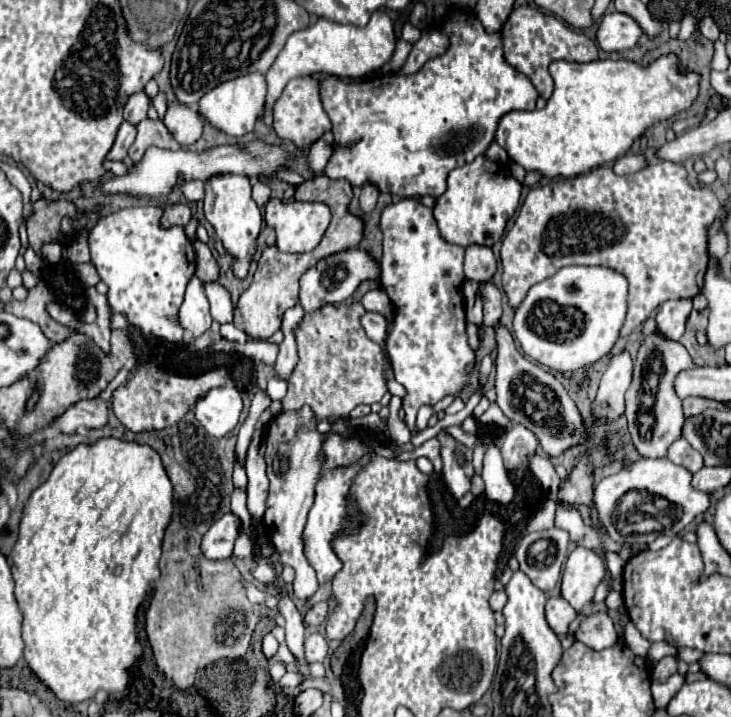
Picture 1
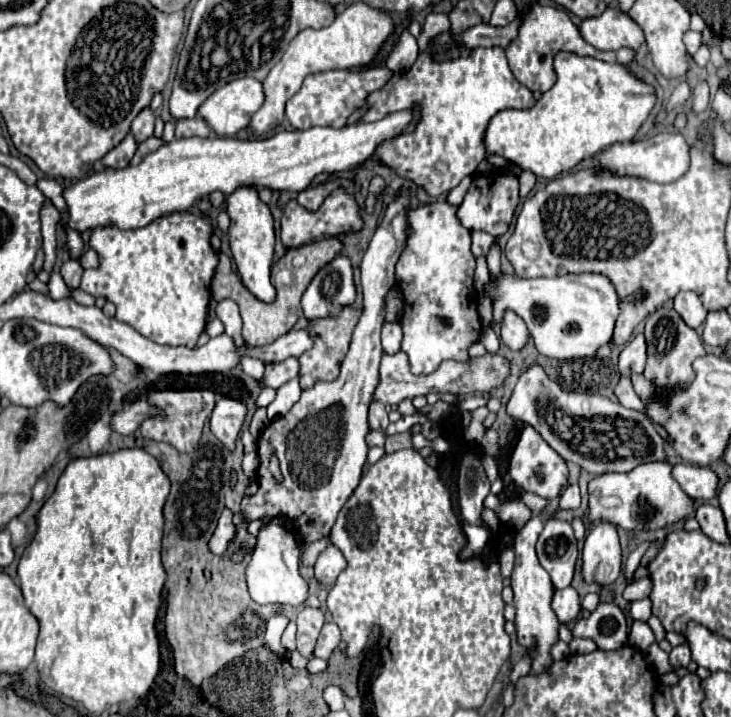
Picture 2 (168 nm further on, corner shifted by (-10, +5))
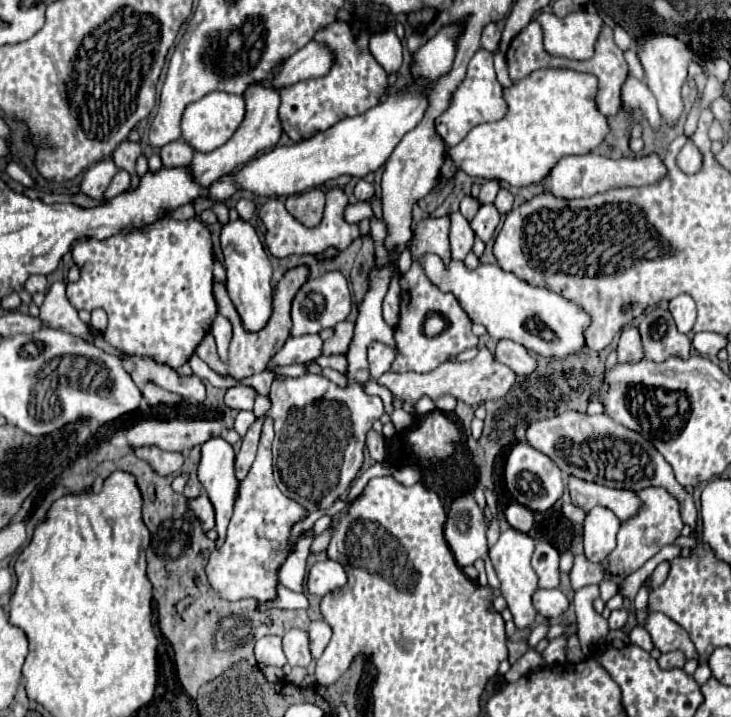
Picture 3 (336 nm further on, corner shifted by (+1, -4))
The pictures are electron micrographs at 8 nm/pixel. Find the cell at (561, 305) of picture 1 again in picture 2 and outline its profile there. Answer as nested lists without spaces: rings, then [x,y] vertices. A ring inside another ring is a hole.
[[[515,274],[491,276],[483,294],[493,302],[493,320],[501,322],[507,310],[515,312],[529,326],[539,354],[571,360],[593,356],[601,346],[611,342],[611,332],[619,316],[619,296],[607,276],[599,274],[565,274],[555,278],[517,278]]]

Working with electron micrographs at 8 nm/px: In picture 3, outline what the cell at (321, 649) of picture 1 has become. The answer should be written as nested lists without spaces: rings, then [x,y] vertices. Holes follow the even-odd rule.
[[[312,621],[308,633],[310,633],[310,651],[312,651],[312,657],[320,659],[324,649],[326,649],[326,645],[328,645],[328,641],[330,641],[332,631],[330,631],[330,627],[324,621]]]

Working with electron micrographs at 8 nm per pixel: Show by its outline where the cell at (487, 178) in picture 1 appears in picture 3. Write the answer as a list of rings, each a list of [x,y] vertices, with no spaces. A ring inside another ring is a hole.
[[[488,203],[488,205],[480,205],[478,213],[470,221],[470,227],[476,233],[476,237],[480,237],[486,243],[492,239],[496,227],[498,227],[498,221],[500,221],[498,209],[494,207],[494,203]]]

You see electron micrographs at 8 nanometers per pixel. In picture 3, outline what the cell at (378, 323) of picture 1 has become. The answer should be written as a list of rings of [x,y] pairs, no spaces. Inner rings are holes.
[[[372,343],[368,347],[368,363],[370,363],[370,375],[372,379],[378,379],[382,373],[386,373],[394,361],[396,353],[390,345],[384,343]]]

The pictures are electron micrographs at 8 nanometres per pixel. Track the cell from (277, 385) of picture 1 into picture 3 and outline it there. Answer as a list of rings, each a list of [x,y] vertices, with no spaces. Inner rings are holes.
[[[240,411],[238,417],[236,417],[236,423],[234,423],[234,429],[244,437],[244,433],[248,431],[248,427],[256,421],[254,413],[252,411]]]

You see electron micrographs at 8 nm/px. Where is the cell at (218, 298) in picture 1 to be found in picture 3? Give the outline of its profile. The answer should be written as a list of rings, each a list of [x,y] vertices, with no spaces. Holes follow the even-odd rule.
[[[216,315],[214,323],[210,327],[210,333],[216,339],[220,359],[228,361],[228,345],[230,345],[230,339],[232,339],[232,325],[230,325],[230,321],[224,315]]]

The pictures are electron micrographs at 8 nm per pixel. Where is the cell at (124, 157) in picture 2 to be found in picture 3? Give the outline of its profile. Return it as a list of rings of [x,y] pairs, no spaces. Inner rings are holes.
[[[112,159],[100,161],[94,167],[90,167],[80,183],[80,191],[84,191],[92,199],[100,199],[104,195],[104,189],[110,185],[112,177],[116,175],[116,165]]]

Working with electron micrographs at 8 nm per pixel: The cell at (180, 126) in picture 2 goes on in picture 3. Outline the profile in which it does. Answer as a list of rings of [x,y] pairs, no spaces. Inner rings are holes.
[[[182,139],[170,141],[168,145],[164,145],[164,149],[160,149],[160,157],[162,157],[162,165],[166,167],[174,167],[174,165],[188,165],[192,161],[194,149],[184,143]]]

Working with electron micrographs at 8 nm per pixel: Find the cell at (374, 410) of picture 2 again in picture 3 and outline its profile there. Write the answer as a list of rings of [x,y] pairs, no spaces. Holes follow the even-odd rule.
[[[370,429],[366,433],[366,449],[374,461],[382,461],[384,459],[384,437],[376,433],[374,429]]]

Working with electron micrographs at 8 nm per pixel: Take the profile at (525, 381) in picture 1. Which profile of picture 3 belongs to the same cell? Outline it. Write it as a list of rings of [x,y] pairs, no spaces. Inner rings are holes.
[[[566,411],[554,417],[538,419],[526,427],[526,441],[544,455],[548,455],[564,475],[574,475],[584,481],[614,489],[640,491],[650,485],[666,487],[682,503],[682,521],[690,525],[692,531],[696,529],[698,511],[692,503],[692,495],[686,493],[682,485],[678,485],[668,461],[656,451],[656,447],[648,439],[612,421],[608,415],[586,415],[580,411]]]

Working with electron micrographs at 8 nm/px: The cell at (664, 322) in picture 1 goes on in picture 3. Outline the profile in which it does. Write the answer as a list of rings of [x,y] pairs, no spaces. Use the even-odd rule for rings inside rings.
[[[678,295],[670,301],[670,313],[680,333],[690,333],[696,321],[696,305],[690,295]]]

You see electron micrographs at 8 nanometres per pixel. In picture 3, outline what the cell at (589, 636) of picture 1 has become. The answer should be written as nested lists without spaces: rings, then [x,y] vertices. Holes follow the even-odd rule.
[[[560,635],[548,643],[548,647],[544,649],[544,659],[550,665],[560,665],[566,661],[566,637],[564,635]]]

